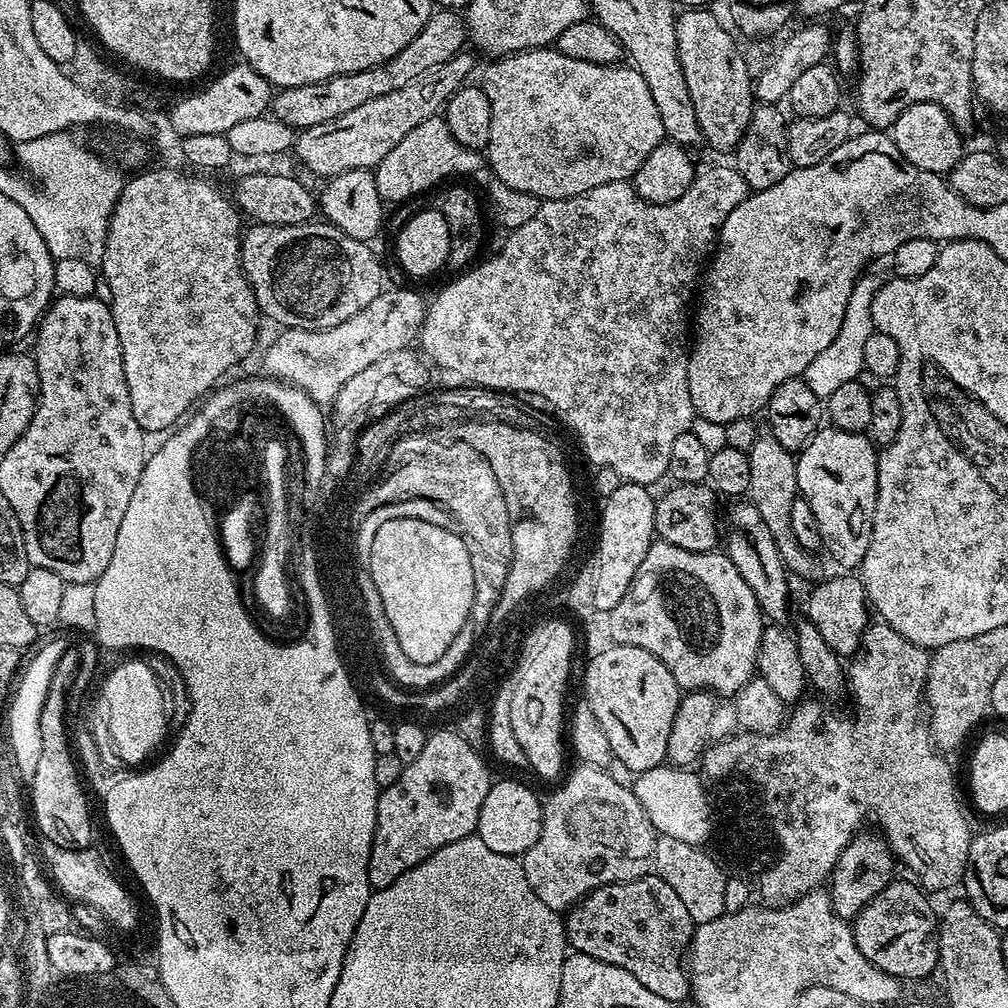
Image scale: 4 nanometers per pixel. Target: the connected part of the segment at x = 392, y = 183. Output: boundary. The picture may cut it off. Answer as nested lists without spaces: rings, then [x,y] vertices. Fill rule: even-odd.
[[[437,114],[426,118],[426,122],[418,122],[418,126],[414,126],[414,130],[410,130],[410,134],[406,134],[406,138],[402,138],[402,142],[398,142],[398,146],[394,146],[394,150],[390,150],[390,154],[376,165],[378,194],[386,202],[408,200],[434,187],[447,176],[468,176],[478,171],[480,164],[482,168],[481,153],[459,144],[454,134],[450,134],[443,115]]]

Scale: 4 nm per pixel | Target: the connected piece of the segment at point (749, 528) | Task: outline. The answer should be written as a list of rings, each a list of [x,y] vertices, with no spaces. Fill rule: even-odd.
[[[736,502],[733,504],[736,505],[728,512],[728,524],[726,520],[726,531],[722,536],[723,543],[725,545],[728,543],[726,554],[732,559],[734,566],[738,566],[738,574],[742,574],[746,586],[750,586],[750,590],[754,590],[754,598],[758,602],[761,613],[769,621],[784,622],[784,619],[788,616],[788,580],[790,581],[790,573],[778,554],[778,546],[774,546],[774,538],[770,535],[766,522],[762,522],[762,514],[758,514],[758,510],[751,502]]]

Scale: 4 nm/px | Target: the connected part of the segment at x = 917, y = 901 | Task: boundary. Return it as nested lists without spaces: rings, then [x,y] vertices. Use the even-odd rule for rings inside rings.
[[[893,879],[850,924],[858,950],[862,950],[878,970],[895,976],[901,982],[924,980],[931,972],[937,971],[940,963],[937,913],[932,913],[931,902],[913,884],[908,880]]]

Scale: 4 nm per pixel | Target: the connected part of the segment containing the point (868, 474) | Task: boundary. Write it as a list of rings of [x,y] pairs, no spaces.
[[[831,426],[821,427],[820,431],[814,433],[808,439],[808,445],[801,448],[796,456],[796,469],[798,470],[798,493],[806,502],[810,502],[810,510],[814,510],[814,518],[818,518],[818,526],[822,529],[823,551],[832,555],[832,560],[836,564],[841,564],[841,569],[856,570],[860,563],[866,558],[866,550],[870,547],[870,534],[874,530],[874,514],[876,513],[876,503],[878,502],[878,466],[876,457],[878,455],[877,445],[873,444],[871,439],[862,432],[847,432],[841,428]]]

